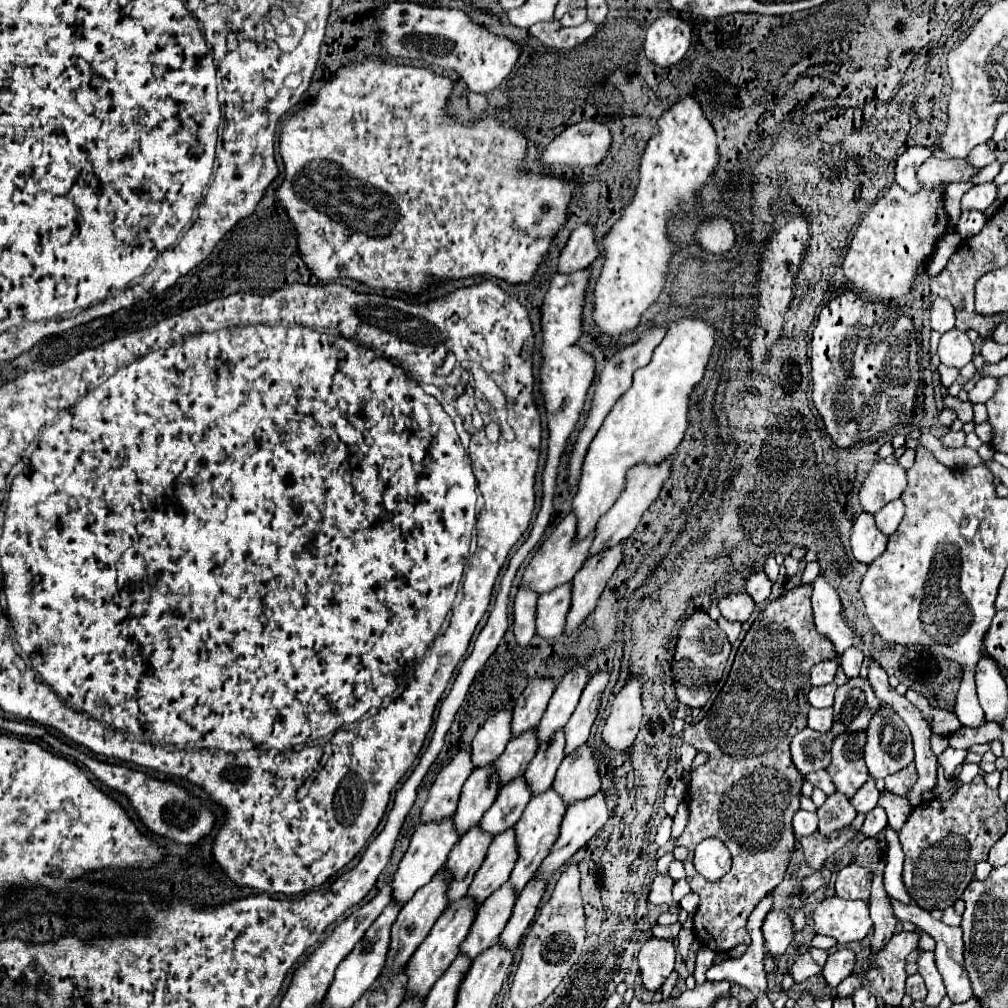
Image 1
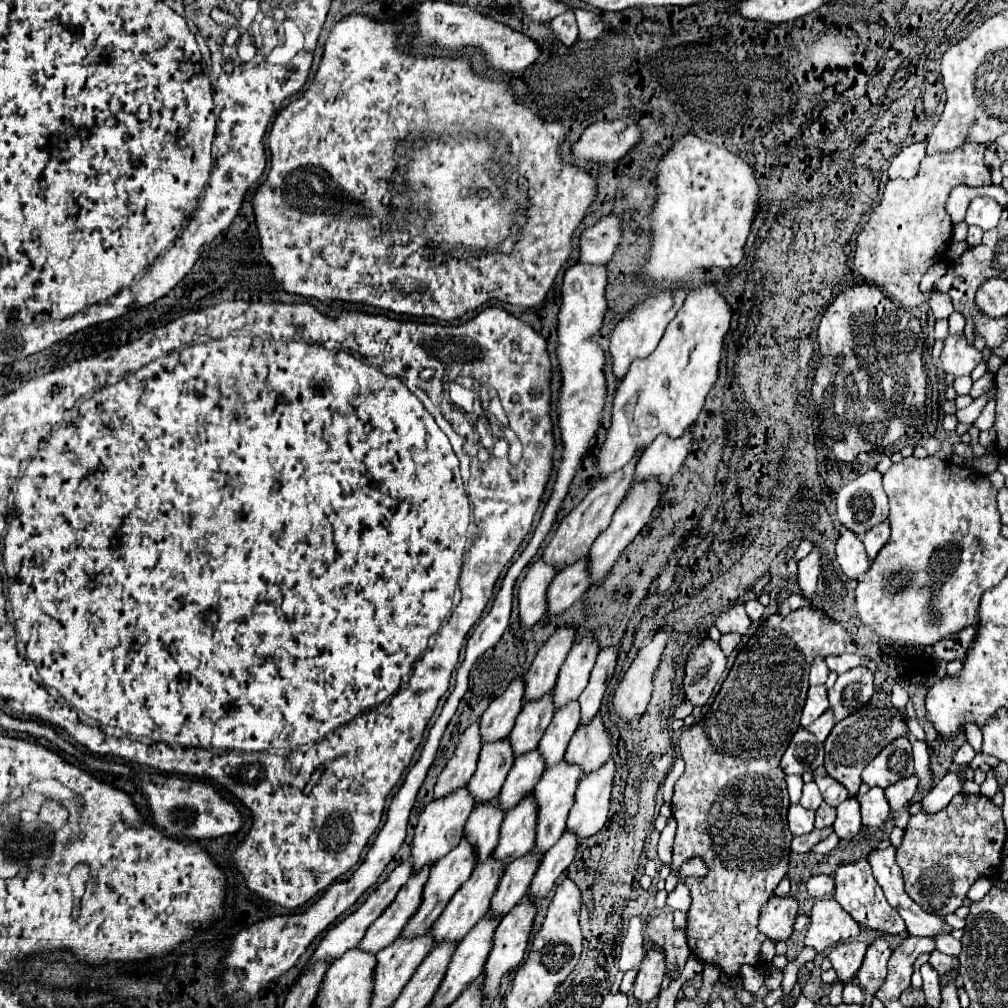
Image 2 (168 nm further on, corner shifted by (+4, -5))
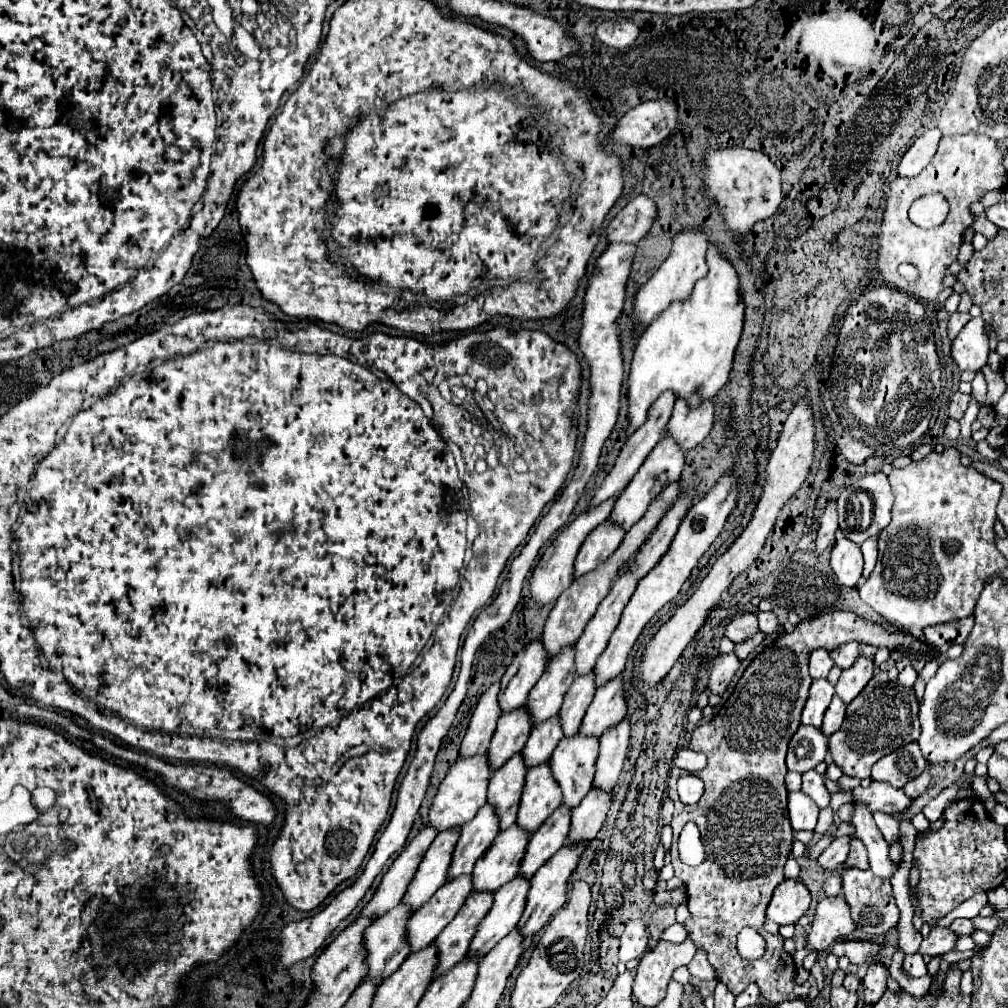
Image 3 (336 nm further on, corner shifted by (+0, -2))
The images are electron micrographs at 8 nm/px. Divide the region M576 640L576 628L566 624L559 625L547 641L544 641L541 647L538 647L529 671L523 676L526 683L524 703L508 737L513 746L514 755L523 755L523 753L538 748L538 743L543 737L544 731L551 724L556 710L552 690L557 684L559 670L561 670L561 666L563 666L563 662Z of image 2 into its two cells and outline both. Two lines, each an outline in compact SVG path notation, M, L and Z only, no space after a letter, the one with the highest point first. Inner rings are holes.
M559 625L547 641L538 647L529 671L523 676L526 683L524 700L533 701L552 692L557 684L559 670L576 640L576 628Z
M552 692L533 701L524 700L523 707L508 737L513 746L514 755L523 755L538 748L544 731L555 716L555 710Z

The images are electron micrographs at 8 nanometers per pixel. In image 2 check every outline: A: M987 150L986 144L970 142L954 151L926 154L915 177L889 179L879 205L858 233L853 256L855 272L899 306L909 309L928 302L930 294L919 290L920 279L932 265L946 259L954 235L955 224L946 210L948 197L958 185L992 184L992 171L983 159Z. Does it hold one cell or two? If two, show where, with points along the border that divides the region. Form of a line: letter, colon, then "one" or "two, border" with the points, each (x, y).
A: one

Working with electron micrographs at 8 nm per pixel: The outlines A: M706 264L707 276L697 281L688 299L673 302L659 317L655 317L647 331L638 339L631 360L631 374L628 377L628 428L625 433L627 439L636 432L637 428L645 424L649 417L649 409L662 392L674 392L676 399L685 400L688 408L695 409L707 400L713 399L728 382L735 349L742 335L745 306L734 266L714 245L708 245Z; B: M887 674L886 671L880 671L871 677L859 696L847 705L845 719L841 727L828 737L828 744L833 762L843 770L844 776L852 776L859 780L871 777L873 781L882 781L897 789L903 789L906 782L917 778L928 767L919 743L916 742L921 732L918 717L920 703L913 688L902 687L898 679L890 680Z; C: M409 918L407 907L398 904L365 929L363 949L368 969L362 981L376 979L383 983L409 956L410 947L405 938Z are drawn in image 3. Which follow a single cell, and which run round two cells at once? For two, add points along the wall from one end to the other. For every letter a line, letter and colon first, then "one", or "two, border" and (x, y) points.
A: one
B: two, border (915, 741), (904, 743), (881, 757), (871, 767), (871, 776)
C: one

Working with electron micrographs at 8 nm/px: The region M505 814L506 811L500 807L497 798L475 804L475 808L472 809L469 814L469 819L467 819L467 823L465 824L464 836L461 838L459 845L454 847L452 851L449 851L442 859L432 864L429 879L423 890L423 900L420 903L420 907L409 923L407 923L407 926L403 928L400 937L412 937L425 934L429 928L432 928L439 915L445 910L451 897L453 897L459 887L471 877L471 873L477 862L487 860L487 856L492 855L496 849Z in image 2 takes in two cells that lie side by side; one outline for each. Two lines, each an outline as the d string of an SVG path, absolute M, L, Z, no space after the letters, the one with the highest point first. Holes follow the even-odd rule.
M497 798L475 804L469 814L469 819L464 827L464 836L474 846L478 855L478 862L487 860L496 849L499 839L503 818L506 811L500 807Z
M463 836L457 847L454 847L454 849L449 851L442 859L439 859L436 863L432 864L429 879L423 890L423 900L420 903L420 907L409 923L407 923L407 926L403 928L400 937L412 937L419 934L425 934L429 928L432 928L439 915L445 910L451 897L453 897L459 887L471 877L471 873L477 862L478 855L475 852L474 846L468 841L467 836Z

